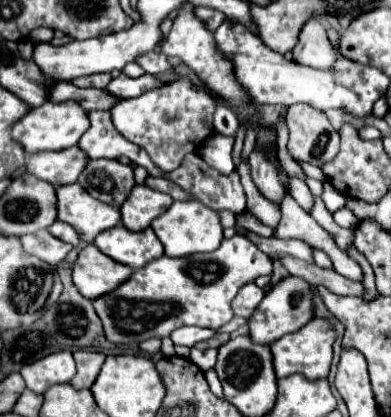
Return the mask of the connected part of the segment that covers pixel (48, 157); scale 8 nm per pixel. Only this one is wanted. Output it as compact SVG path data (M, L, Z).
M73 146L69 150L31 154L27 162L27 172L53 186L61 186L77 182L77 176L85 168L85 164L87 164L85 152Z

